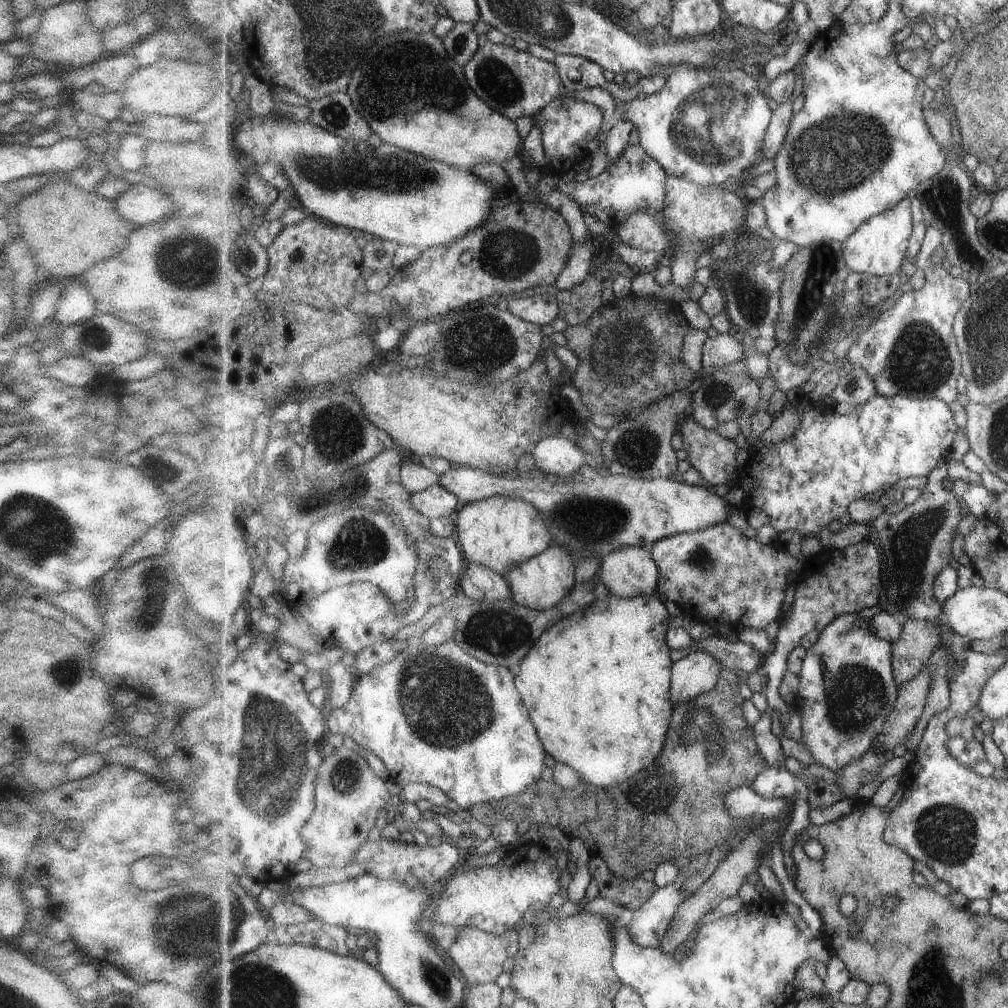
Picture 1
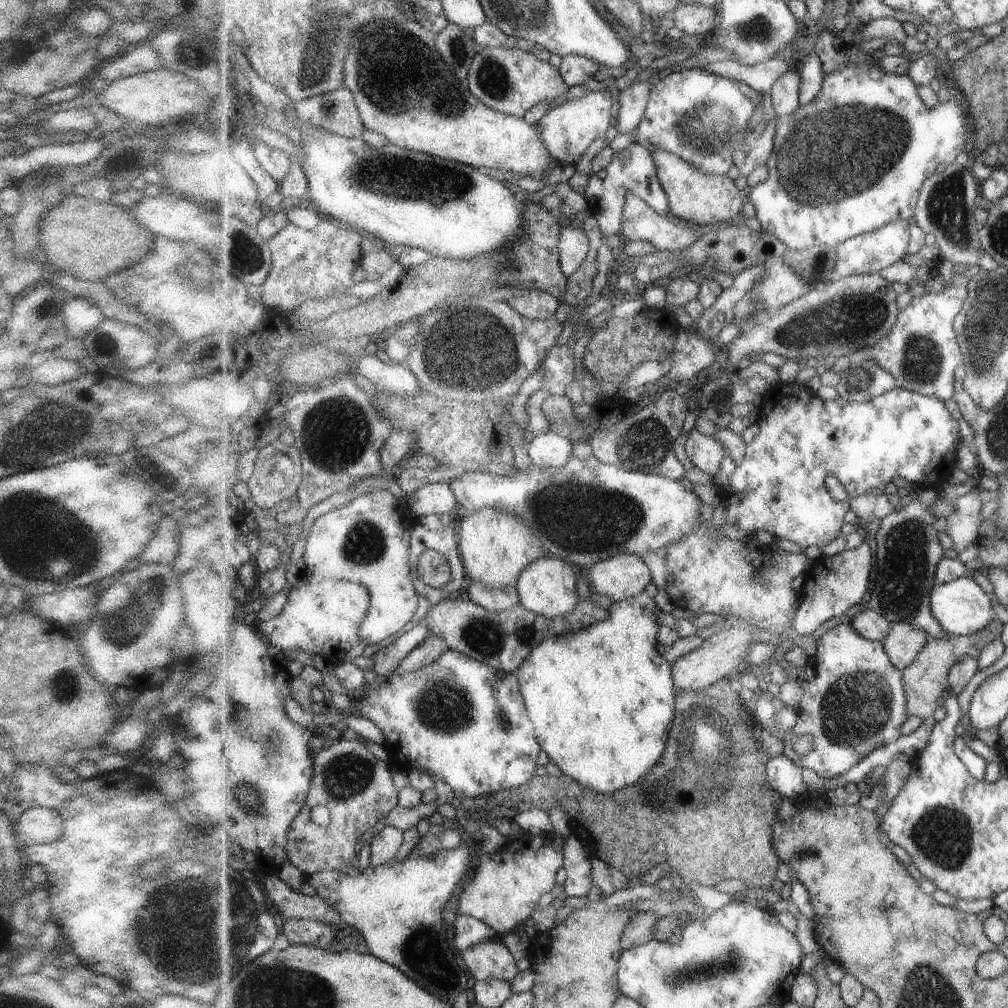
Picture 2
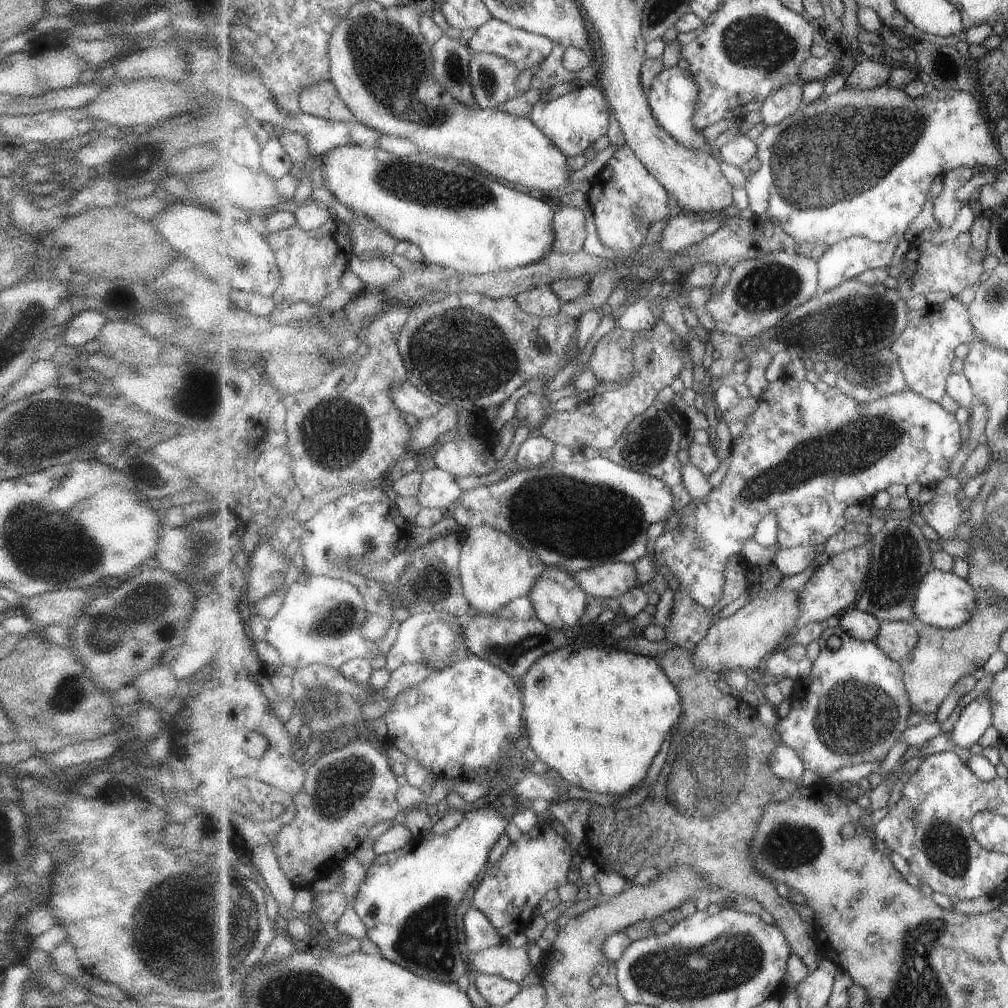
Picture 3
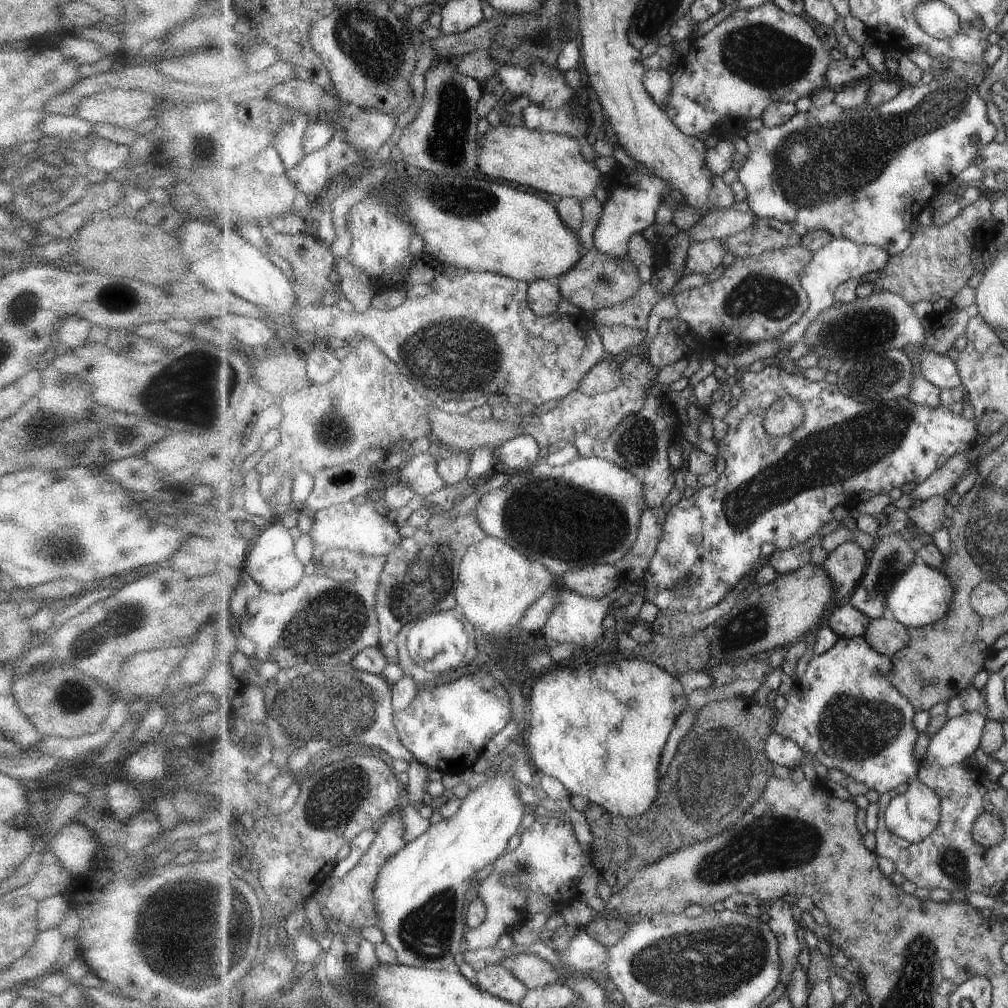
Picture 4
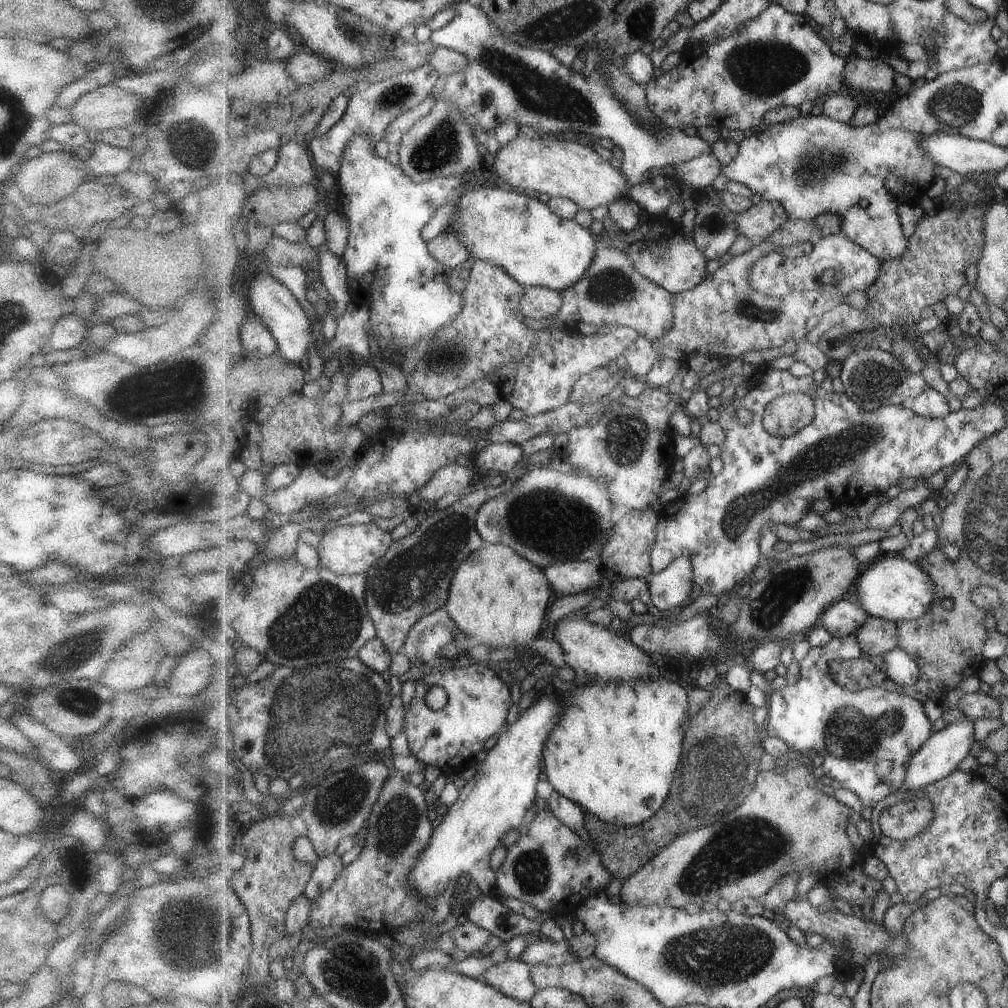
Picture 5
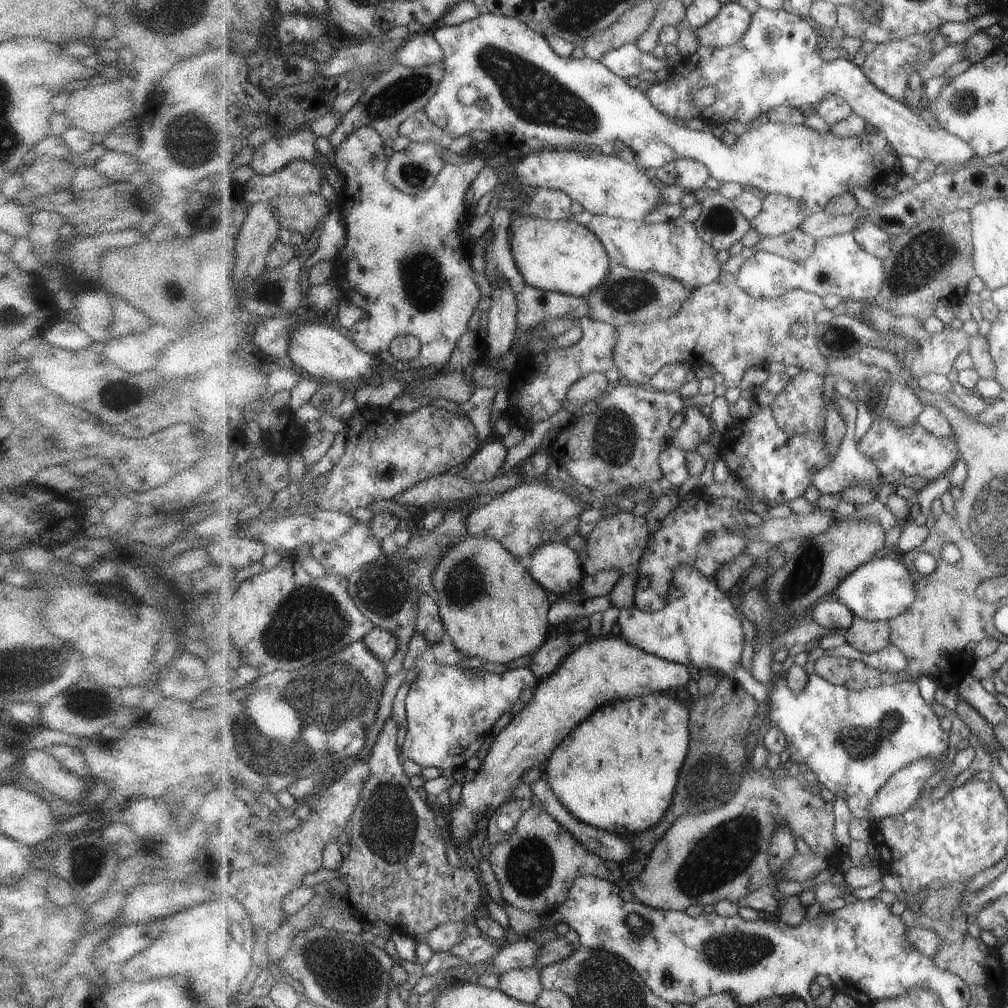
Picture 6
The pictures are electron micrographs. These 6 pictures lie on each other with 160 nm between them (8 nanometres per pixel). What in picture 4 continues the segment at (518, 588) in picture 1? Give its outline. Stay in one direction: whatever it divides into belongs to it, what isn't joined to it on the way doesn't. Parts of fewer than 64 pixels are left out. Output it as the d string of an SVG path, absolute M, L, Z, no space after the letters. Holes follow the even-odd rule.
M559 590L561 596L561 604L557 604L557 610L553 612L553 616L549 616L549 622L545 624L545 635L552 638L556 643L569 643L576 647L581 647L581 653L588 648L595 640L606 636L605 628L602 627L603 619L609 612L609 604L613 604L619 594L609 594L601 599L591 599L575 592L567 592L567 590Z

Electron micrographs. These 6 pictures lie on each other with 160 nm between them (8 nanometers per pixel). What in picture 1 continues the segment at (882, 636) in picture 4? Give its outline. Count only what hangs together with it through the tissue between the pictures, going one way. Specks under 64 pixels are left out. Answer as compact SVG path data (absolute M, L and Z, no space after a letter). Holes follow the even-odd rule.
M910 618L904 622L904 627L899 637L893 643L893 666L898 686L915 678L928 664L933 652L942 644L941 630L928 620Z

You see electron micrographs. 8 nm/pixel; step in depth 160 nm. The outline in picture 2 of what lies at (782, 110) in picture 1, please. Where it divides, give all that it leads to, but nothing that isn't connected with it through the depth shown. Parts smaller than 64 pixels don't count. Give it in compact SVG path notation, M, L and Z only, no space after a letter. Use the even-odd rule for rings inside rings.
M775 115L767 124L765 124L766 127L758 136L756 146L746 150L745 158L739 168L739 174L743 177L747 178L748 174L751 174L755 168L766 165L769 162L775 148L778 118L779 117Z

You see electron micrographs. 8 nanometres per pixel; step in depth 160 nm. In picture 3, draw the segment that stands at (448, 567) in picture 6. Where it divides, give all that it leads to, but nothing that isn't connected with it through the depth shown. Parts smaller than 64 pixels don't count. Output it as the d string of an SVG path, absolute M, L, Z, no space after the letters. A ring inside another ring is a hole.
M481 525L469 529L464 535L464 543L460 552L460 575L464 586L464 595L470 602L473 612L488 615L498 615L501 608L507 606L513 599L531 594L536 582L543 576L547 565L541 557L532 550L519 544L508 532L491 525Z

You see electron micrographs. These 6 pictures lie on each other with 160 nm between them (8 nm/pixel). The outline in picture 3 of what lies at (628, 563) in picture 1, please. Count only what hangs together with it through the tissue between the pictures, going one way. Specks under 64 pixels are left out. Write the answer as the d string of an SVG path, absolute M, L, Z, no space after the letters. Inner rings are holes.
M610 562L574 574L589 596L618 598L639 586L634 564Z

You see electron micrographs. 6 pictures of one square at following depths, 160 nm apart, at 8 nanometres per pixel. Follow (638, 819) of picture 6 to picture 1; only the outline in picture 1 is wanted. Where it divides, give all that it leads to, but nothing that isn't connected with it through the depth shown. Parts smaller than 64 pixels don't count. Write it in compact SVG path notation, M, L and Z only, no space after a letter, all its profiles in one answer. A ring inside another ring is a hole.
M610 594L602 600L595 599L591 604L586 606L587 608L579 604L579 608L583 608L583 610L575 612L571 616L571 622L567 626L561 628L561 622L556 622L552 627L549 627L537 639L528 655L517 666L513 666L509 670L513 674L513 680L515 680L515 686L517 686L520 692L521 700L529 709L531 720L536 725L538 735L543 741L548 754L558 762L573 768L585 782L597 785L598 787L609 788L645 770L651 763L656 762L661 751L664 750L666 736L673 723L675 709L674 702L670 696L674 658L671 658L672 648L666 640L669 629L674 622L669 616L667 608L665 608L663 597L660 595L643 595L624 599L620 596Z

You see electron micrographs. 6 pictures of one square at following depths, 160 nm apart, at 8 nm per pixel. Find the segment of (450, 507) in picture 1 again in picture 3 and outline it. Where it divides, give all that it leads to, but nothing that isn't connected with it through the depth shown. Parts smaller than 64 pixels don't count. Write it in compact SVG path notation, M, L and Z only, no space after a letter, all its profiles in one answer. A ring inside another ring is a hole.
M436 467L423 472L416 499L420 508L439 508L445 511L453 502L458 502L463 493L455 476Z

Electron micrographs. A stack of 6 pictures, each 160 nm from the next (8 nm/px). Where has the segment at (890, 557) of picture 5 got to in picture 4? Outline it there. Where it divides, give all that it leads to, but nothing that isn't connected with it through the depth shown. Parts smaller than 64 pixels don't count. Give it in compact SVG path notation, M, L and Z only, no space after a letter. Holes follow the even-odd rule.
M919 561L913 562L905 568L902 576L893 580L893 587L889 590L885 600L887 616L909 627L935 625L942 620L952 609L953 600L956 599L956 590L952 582L937 568L929 567Z

